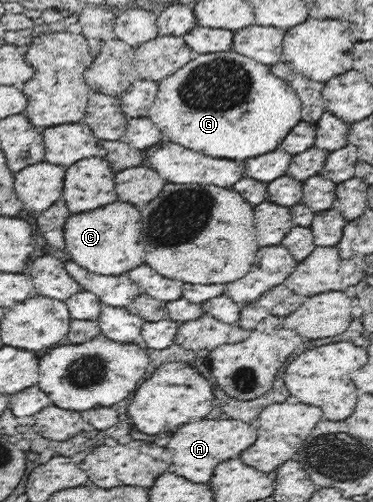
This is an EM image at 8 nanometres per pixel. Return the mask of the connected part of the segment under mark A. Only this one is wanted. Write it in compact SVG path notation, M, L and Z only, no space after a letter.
M203 420L185 424L171 436L171 442L167 446L167 452L171 454L169 470L197 484L209 482L219 462L237 458L255 442L257 435L258 429L253 424L245 424L241 420Z

